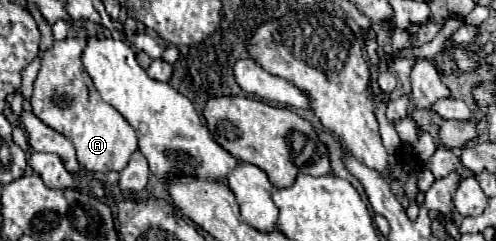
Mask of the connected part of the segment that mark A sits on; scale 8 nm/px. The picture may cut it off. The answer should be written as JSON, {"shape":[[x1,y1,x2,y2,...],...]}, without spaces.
{"shape":[[67,38,61,42,55,40,53,46,43,52,41,70,33,84,33,114,49,128,57,130,73,142,77,160,89,172,121,172,127,166,131,154,137,150,137,134,113,106,99,98,99,92,95,90,89,74,83,70,81,64,83,48,85,38]]}

